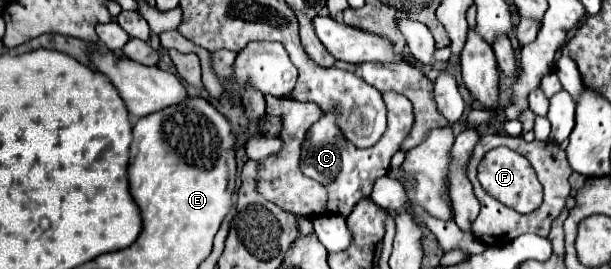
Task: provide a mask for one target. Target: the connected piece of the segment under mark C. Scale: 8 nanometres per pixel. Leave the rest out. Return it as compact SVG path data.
M382 92L382 98L388 110L388 126L382 138L378 140L378 144L370 148L356 148L352 142L348 142L336 122L334 112L322 114L322 118L316 124L312 124L312 128L306 132L302 144L302 156L300 156L302 158L300 170L328 188L330 214L348 216L362 198L370 198L374 182L378 180L378 176L386 174L386 170L390 168L390 158L398 152L400 142L404 140L404 136L410 132L414 124L412 104L408 98L396 92Z

